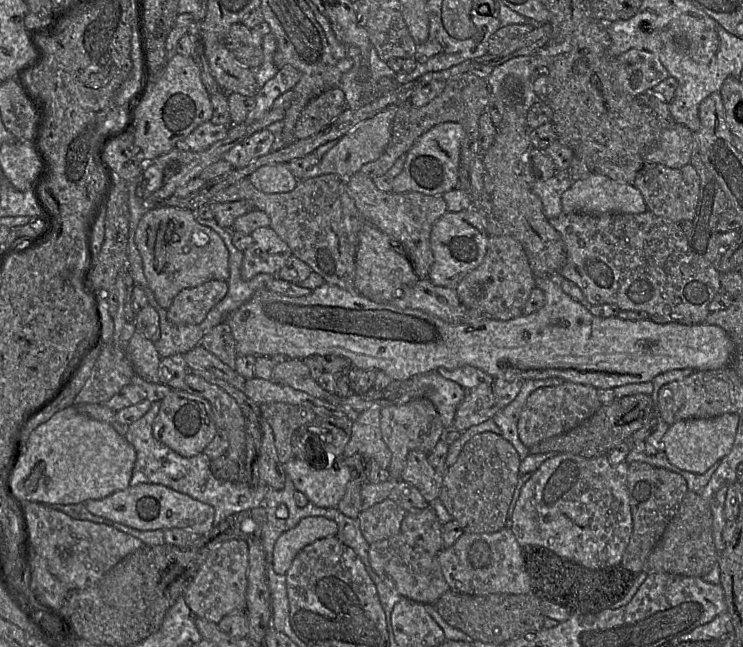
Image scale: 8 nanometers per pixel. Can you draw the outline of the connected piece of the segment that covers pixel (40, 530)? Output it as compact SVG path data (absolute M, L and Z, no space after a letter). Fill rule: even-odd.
M26 502L25 511L33 549L46 560L51 574L69 590L85 589L94 585L124 557L144 546L140 539L112 526L77 520L42 503Z

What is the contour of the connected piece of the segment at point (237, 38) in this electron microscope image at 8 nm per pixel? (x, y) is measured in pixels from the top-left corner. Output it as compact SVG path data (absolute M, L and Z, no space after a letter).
M242 22L236 23L227 33L225 45L242 65L255 70L263 62L263 36Z

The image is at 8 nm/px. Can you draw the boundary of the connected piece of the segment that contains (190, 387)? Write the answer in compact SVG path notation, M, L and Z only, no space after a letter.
M190 371L185 377L184 390L210 403L217 429L224 430L228 436L226 454L242 467L246 447L246 418L235 399L217 385Z

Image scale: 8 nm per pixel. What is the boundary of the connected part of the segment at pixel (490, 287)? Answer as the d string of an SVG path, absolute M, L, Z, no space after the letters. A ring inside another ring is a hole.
M511 235L489 236L482 263L470 271L455 288L461 303L478 309L489 318L507 321L523 315L525 304L535 288L535 277L520 243Z

